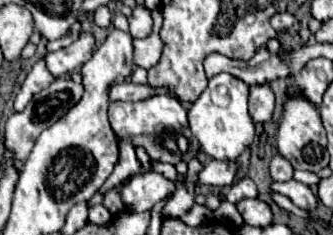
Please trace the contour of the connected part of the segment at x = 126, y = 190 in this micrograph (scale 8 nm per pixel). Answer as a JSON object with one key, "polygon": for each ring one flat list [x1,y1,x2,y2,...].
{"polygon":[[151,171,131,177,129,183,121,189,121,199,127,209,141,213,141,211,149,211,157,201,165,199,173,191,175,191,173,181]]}

